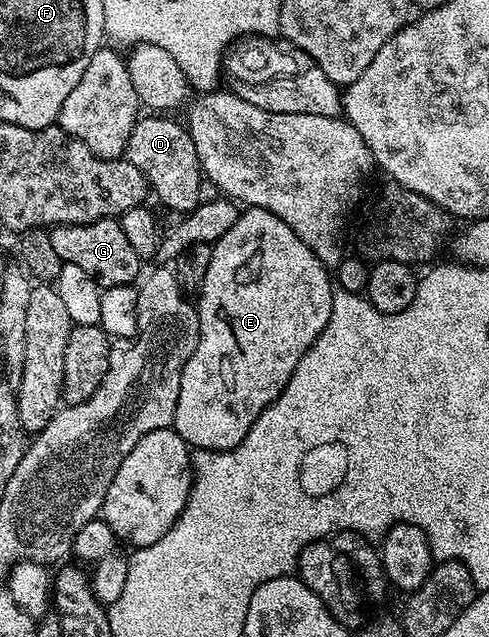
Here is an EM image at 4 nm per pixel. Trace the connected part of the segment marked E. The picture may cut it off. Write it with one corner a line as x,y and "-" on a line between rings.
247,207
239,211
236,222
232,222
232,230
228,230
228,234
221,236
212,245
210,253
212,262
208,262
208,274
204,274
204,282
197,293
198,300
196,299
200,334
196,342
196,350
192,350
192,358
188,358
188,362
182,368
180,398
176,398
176,414
172,427
180,434
180,438
184,438
184,442
190,445
191,449
203,448
209,452
227,452
240,446
240,442
244,442
252,422
256,422
256,418
260,418
262,411
282,393
284,386
288,386
300,358
304,358
304,354
312,346
312,342
316,342
324,326
328,326
328,318
332,314
332,298
336,288
332,283
331,273
320,262
320,258
316,258
316,254
312,254
312,250
308,250
308,246
300,242
300,238
284,221
263,208

